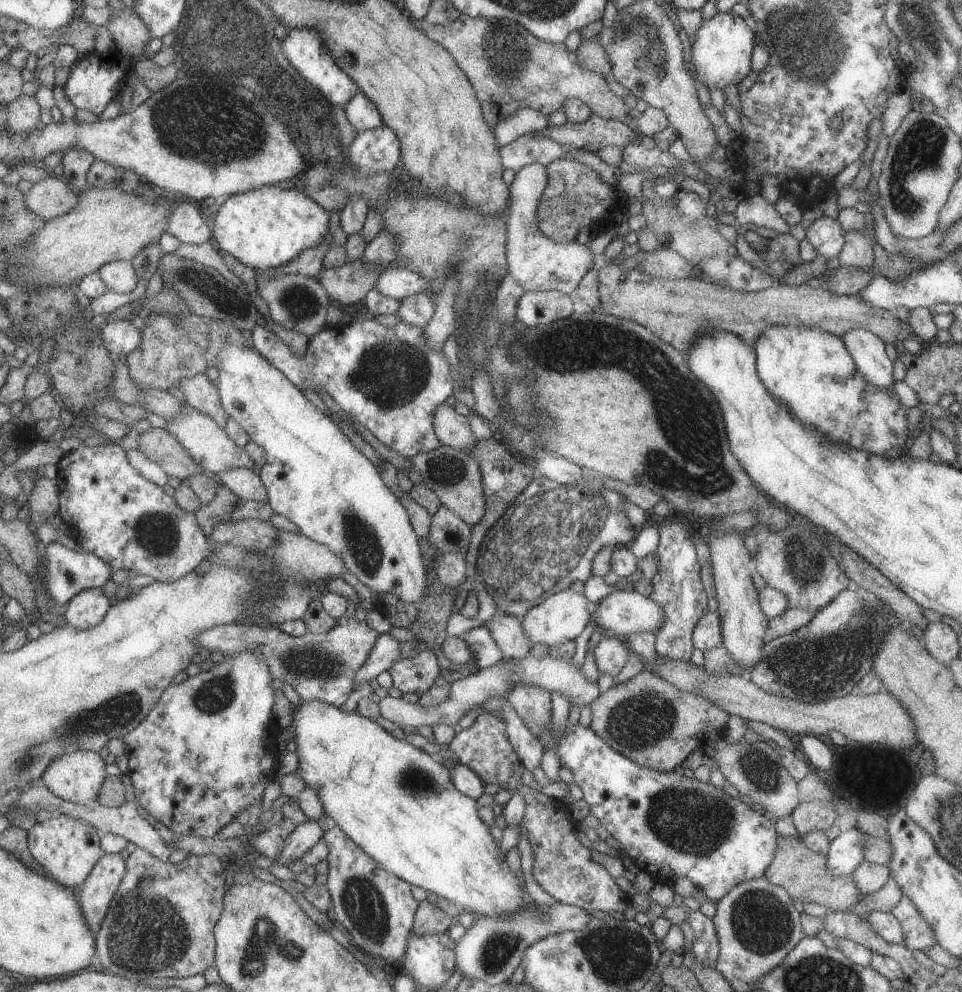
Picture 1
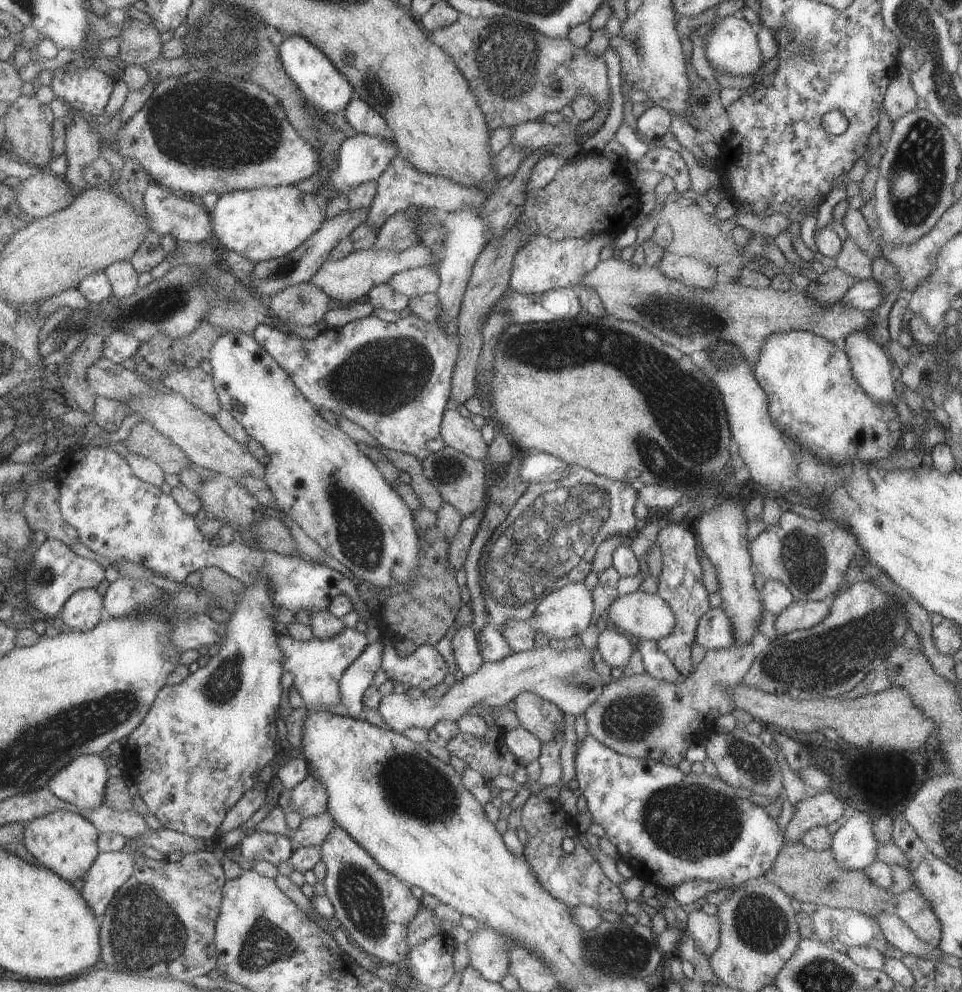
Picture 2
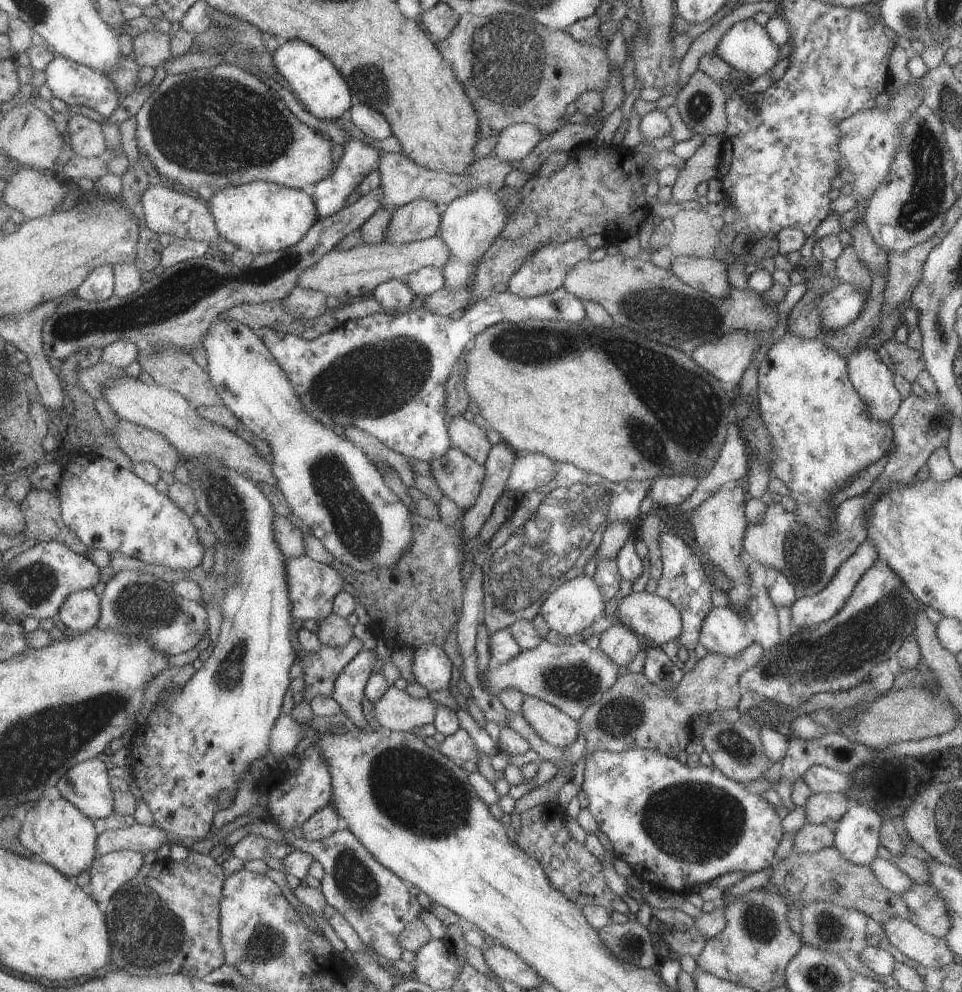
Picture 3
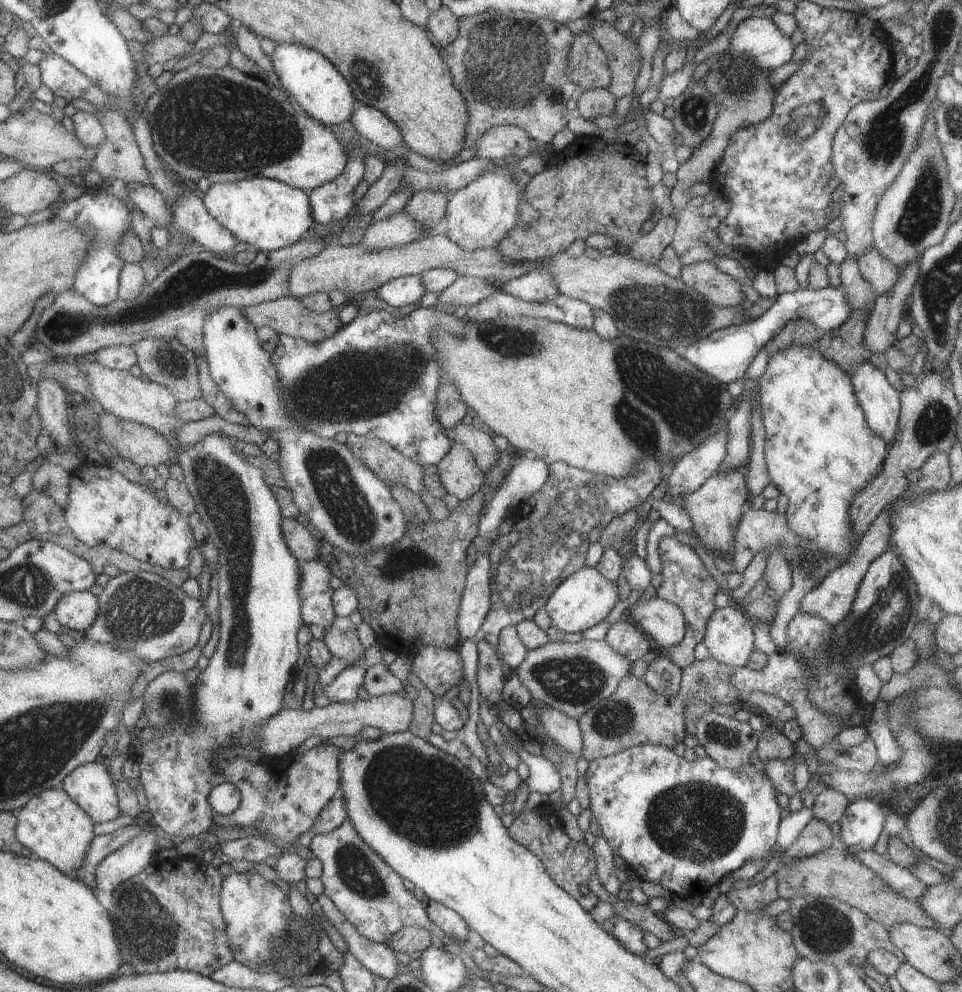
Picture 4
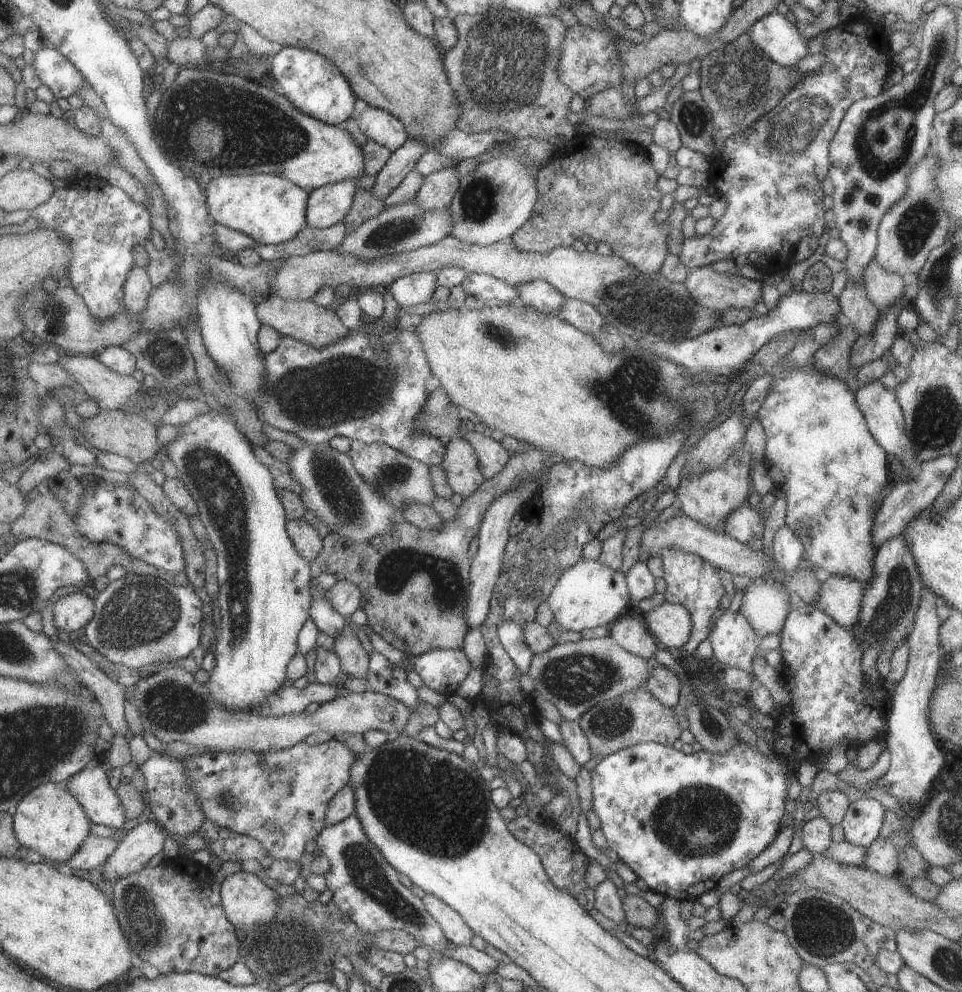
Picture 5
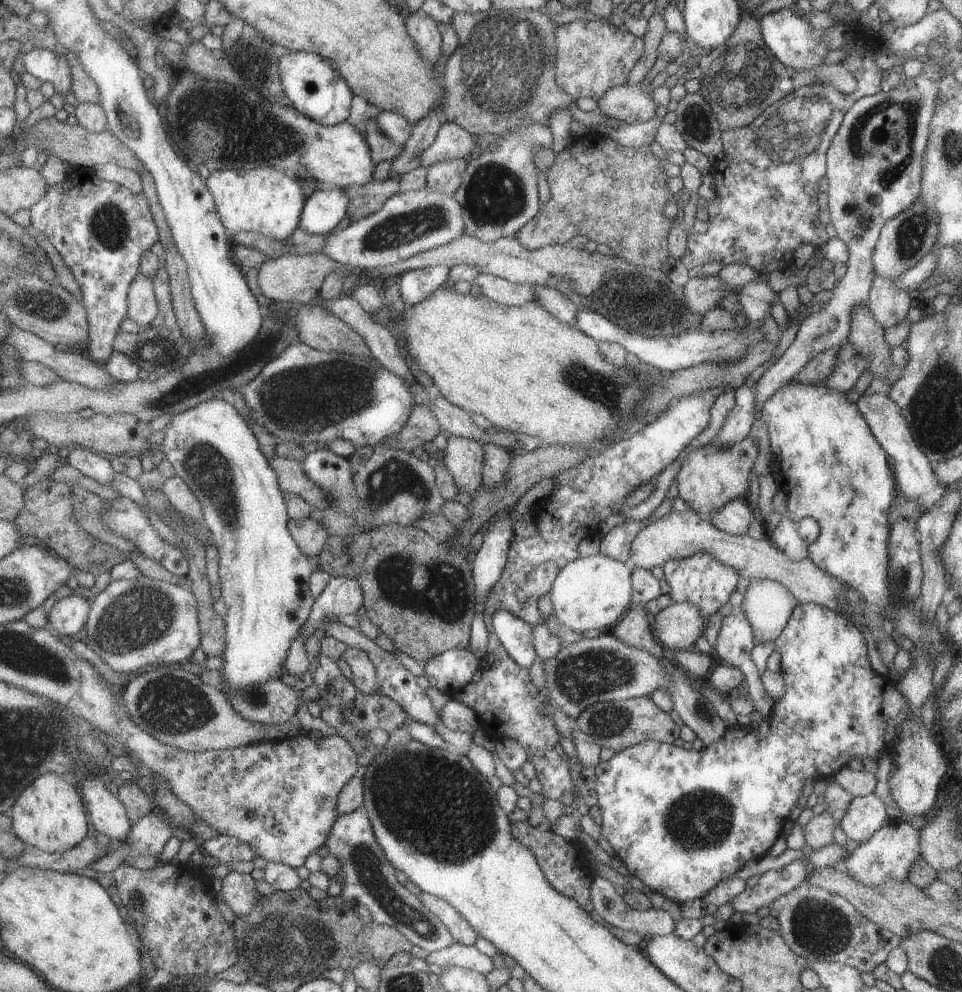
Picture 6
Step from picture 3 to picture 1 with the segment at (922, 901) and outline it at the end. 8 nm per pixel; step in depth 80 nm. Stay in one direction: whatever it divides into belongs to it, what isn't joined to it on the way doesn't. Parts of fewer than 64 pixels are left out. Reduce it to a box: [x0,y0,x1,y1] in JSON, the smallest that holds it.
[890,895,936,951]

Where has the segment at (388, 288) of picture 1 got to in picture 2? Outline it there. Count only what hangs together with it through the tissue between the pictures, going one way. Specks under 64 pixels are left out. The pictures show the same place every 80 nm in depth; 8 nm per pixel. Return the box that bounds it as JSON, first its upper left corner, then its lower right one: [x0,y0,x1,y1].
[385,267,439,298]

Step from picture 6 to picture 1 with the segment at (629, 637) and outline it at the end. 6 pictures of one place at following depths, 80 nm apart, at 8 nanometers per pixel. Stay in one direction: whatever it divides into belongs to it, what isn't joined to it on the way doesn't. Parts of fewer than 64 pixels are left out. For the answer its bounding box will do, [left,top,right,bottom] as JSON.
[593,634,629,677]

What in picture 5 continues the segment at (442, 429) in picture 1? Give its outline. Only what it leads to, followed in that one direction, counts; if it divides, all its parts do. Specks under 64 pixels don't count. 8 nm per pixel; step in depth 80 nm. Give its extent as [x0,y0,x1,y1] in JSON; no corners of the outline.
[459,430,511,479]

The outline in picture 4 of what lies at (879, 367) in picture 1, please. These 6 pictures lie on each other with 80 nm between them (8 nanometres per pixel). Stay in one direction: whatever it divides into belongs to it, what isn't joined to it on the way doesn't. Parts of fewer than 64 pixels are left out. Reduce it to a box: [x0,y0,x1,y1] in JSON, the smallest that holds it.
[849,360,900,444]

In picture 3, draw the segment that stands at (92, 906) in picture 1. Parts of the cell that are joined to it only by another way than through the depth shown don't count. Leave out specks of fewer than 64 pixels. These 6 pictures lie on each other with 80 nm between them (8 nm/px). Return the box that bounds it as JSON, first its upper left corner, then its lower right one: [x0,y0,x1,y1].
[88,849,148,902]

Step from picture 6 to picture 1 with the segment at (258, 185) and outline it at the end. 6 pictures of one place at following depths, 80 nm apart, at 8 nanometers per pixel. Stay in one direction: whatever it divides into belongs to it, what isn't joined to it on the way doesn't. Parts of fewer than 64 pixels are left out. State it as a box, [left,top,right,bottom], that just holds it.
[210,185,328,270]

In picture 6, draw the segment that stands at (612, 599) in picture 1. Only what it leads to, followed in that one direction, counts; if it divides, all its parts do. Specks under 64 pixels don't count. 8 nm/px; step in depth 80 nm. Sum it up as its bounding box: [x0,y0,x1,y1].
[654,603,709,651]

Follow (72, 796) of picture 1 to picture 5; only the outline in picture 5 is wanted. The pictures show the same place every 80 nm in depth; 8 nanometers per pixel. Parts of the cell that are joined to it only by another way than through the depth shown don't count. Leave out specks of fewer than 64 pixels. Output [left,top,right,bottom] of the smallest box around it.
[64,765,126,830]

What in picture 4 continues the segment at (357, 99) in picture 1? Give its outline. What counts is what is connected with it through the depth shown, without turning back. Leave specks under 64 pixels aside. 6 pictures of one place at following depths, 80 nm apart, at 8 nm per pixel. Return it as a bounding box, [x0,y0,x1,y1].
[348,105,402,151]

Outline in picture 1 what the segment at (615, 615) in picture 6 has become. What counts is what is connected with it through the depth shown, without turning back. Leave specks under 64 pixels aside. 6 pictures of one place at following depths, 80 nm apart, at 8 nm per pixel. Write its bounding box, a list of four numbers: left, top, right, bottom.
[519,588,591,648]

